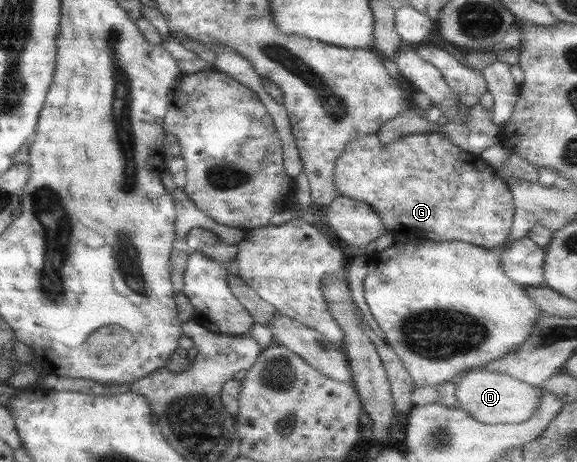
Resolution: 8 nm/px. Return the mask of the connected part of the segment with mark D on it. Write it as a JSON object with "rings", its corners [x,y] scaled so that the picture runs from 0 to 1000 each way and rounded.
{"rings":[[[837,797],[799,805],[785,820],[789,855],[797,885],[827,911],[842,918],[898,918],[913,911],[936,874],[938,840],[917,833],[873,807],[849,805]]]}

